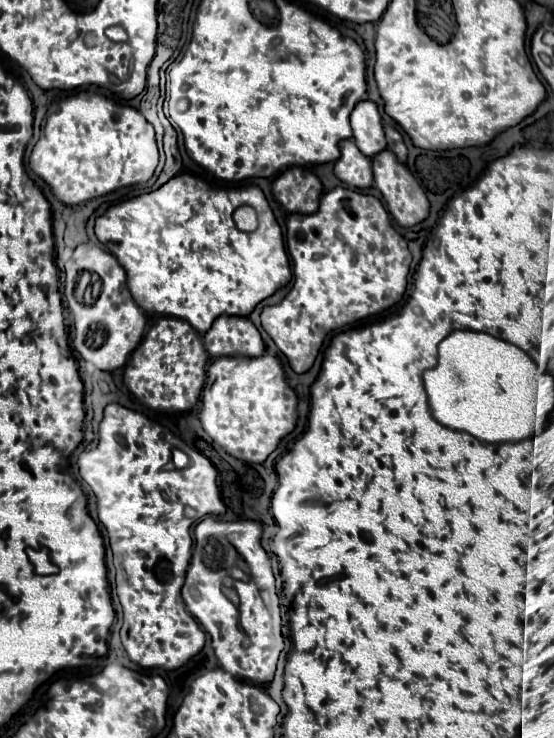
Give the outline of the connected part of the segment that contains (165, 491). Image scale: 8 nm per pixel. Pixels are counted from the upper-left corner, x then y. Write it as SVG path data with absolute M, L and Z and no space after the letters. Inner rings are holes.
M111 403L105 407L105 417L99 425L99 445L97 449L93 451L87 451L87 453L81 453L79 459L77 459L77 465L79 465L79 475L83 477L83 481L91 487L91 491L95 493L97 497L97 513L99 513L99 521L105 525L107 529L107 537L109 537L109 545L111 545L111 551L113 551L113 563L115 563L115 569L117 569L117 595L119 595L119 601L121 601L121 607L123 607L124 622L120 630L120 638L122 645L129 655L129 659L137 665L141 665L143 669L165 669L165 671L175 671L179 667L183 667L185 663L189 663L189 659L193 659L205 645L205 633L203 629L199 627L199 623L195 621L195 617L191 617L191 613L187 611L187 607L183 605L183 599L181 599L181 587L183 587L183 581L185 581L185 573L187 573L187 567L189 567L189 561L191 561L191 525L199 523L201 519L205 519L207 515L223 515L225 513L225 505L221 501L221 495L219 495L219 487L215 483L217 479L217 471L215 467L211 465L211 461L201 455L195 447L189 447L187 443L183 443L179 437L175 437L169 429L161 427L159 423L147 419L143 413L137 413L137 411L131 411L127 407L121 407L117 403ZM173 449L181 449L187 457L189 457L189 463L187 467L183 469L177 469L177 467L169 467L171 465L171 453Z

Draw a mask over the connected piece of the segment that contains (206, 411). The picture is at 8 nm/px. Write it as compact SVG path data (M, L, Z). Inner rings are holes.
M263 355L257 359L247 357L219 357L213 359L207 371L207 381L203 387L203 407L199 413L203 429L211 435L211 439L225 449L231 457L241 459L245 463L263 463L279 445L279 441L289 435L297 425L297 395L287 385L283 369L279 361L271 355Z

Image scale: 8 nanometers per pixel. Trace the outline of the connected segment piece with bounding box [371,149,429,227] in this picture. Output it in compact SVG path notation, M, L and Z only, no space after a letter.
M383 151L379 155L375 155L371 159L373 163L373 179L375 179L375 187L381 191L389 213L393 215L393 219L397 221L397 225L401 227L413 227L417 223L421 223L427 215L429 215L429 201L425 191L419 187L419 183L415 181L415 177L411 175L411 171L397 161L397 157L391 151Z

